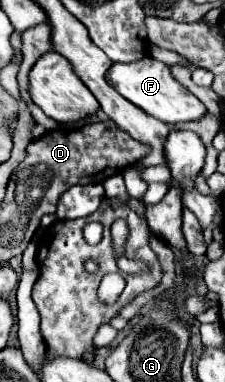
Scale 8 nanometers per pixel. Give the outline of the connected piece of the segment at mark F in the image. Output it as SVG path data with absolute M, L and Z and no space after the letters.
M145 55L139 61L133 63L115 63L109 73L107 73L107 81L131 103L135 103L137 107L141 107L145 113L153 115L155 119L175 125L175 123L185 123L185 121L199 121L203 119L203 115L207 115L207 107L187 89L183 87L171 73L171 69L153 59L151 55Z

